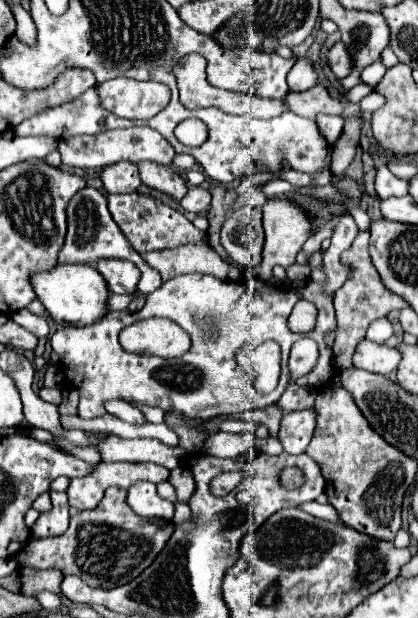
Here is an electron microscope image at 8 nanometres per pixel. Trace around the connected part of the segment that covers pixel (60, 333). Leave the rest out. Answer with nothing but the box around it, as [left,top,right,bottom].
[51,214,359,420]

